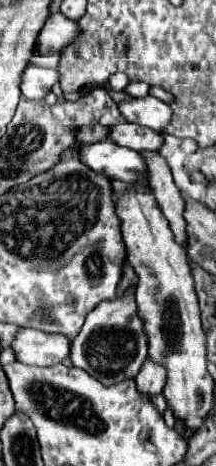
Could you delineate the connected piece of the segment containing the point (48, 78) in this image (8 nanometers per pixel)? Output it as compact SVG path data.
M29 65L29 67L23 71L19 89L21 89L21 93L23 93L27 99L41 101L41 99L51 91L51 85L53 85L55 81L59 81L59 71Z

